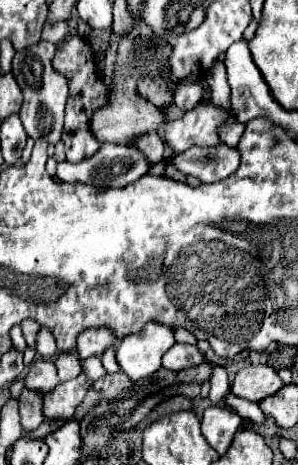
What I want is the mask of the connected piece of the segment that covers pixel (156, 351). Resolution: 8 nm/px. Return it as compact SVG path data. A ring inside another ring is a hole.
M146 324L140 332L136 332L134 336L126 336L120 340L120 344L116 346L116 362L120 366L120 370L130 378L130 380L142 380L150 374L154 374L160 366L162 366L162 356L166 354L168 348L174 346L174 330L164 326L164 324Z

